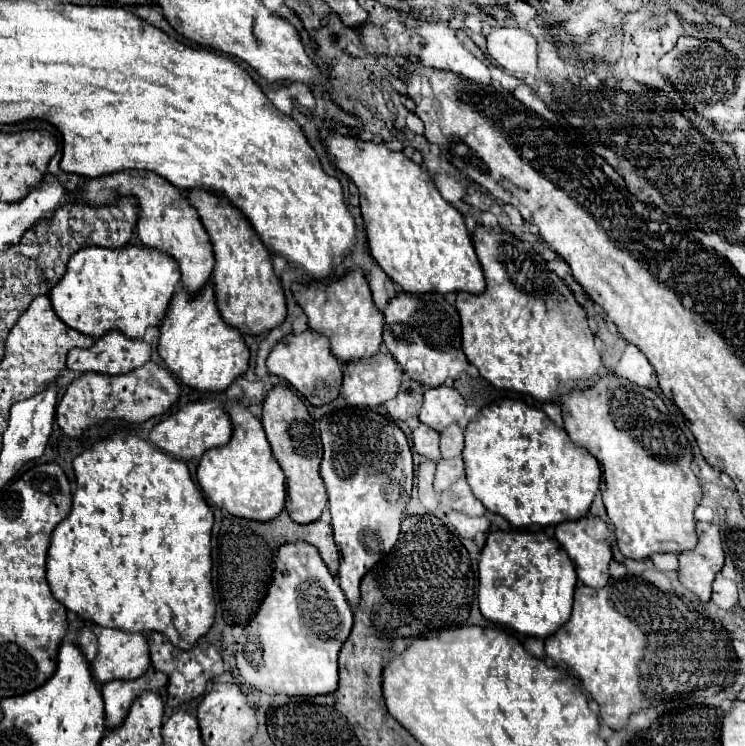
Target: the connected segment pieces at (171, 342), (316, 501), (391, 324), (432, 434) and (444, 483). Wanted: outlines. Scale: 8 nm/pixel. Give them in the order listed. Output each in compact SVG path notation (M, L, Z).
M206 284L200 294L180 290L172 296L168 312L160 324L158 354L178 382L200 392L224 392L248 370L250 360L250 350L246 348L242 334L236 328L226 326L220 318L212 284Z
M274 386L262 406L262 426L272 454L286 476L286 512L298 524L316 522L326 508L326 488L320 476L322 442L304 400L288 386Z
M398 294L392 298L384 310L384 344L402 372L426 388L454 386L466 372L468 360L462 352L460 316L440 294Z
M420 424L414 432L412 432L412 442L414 442L414 448L416 452L426 458L426 460L432 460L432 462L438 462L442 456L440 456L440 450L438 450L438 432L436 430L430 430L428 426Z
M460 456L454 460L440 460L438 468L436 468L434 490L444 492L444 490L448 490L448 486L452 486L462 476L464 476L464 462Z

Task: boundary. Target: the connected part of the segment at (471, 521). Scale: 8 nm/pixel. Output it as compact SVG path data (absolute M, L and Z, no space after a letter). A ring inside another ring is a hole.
M450 512L448 520L450 520L452 530L460 538L468 538L468 540L474 540L474 536L478 532L488 532L490 530L490 520L486 516L482 516L482 518L470 518L470 516L462 514L462 512Z

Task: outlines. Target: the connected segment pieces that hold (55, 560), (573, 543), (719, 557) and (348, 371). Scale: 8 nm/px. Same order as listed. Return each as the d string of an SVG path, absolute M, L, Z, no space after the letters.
M114 432L108 438L102 438L90 446L90 450L84 450L80 456L74 458L74 474L76 474L76 492L72 498L72 510L70 514L56 526L50 548L48 548L48 558L46 558L46 578L50 584L50 590L58 602L62 602L68 610L76 612L80 618L90 618L100 626L108 628L120 628L126 632L162 632L168 640L174 642L176 648L180 650L190 650L200 636L204 636L212 622L214 622L214 598L212 598L212 558L210 558L210 532L214 524L214 516L210 506L206 504L202 492L196 488L196 484L190 478L188 466L158 450L150 442L126 434L126 432Z
M580 518L574 522L562 522L556 526L556 540L568 552L568 556L574 564L574 570L578 574L578 580L584 586L600 588L600 586L608 584L608 580L610 580L608 566L612 562L610 544L614 540L614 534L610 532L610 528L600 518Z
M698 522L696 532L698 546L678 556L678 574L686 588L694 588L694 594L702 602L708 602L712 596L712 582L724 566L724 550L720 542L720 530L716 524Z
M374 354L372 358L354 360L342 366L344 372L344 384L342 384L342 396L350 406L364 406L364 408L376 408L388 400L392 400L400 388L402 372L398 370L392 356Z

